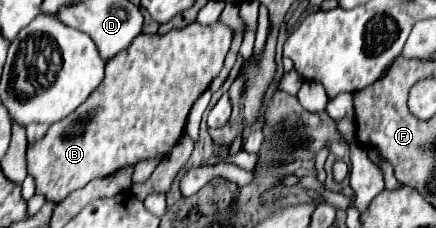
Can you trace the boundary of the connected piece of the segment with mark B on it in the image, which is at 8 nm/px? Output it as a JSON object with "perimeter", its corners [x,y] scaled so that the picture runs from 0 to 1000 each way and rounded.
{"perimeter":[[[438,101],[438,110],[420,118],[420,127],[392,127],[383,154],[333,154],[333,145],[319,145],[319,154],[300,180],[300,197],[296,197],[291,215],[282,215],[278,232],[268,232],[268,241],[259,241],[255,259],[245,259],[245,276],[241,276],[241,338],[236,338],[236,355],[227,364],[227,382],[204,417],[204,434],[200,434],[190,461],[181,461],[181,478],[172,478],[163,504],[154,504],[149,522],[122,539],[122,548],[112,557],[108,592],[103,592],[94,618],[85,618],[85,627],[76,627],[76,636],[62,645],[62,724],[67,724],[62,741],[67,741],[67,759],[80,776],[85,846],[99,846],[103,873],[135,890],[135,882],[144,882],[163,838],[186,829],[186,820],[200,811],[209,785],[245,776],[245,768],[255,768],[255,759],[264,759],[264,750],[273,750],[273,741],[282,741],[282,732],[305,732],[305,724],[314,724],[314,715],[323,715],[323,706],[374,697],[378,680],[388,680],[388,671],[397,662],[397,645],[420,610],[424,548],[429,548],[429,513],[433,513],[433,487],[438,487],[443,452],[461,425],[461,408],[479,382],[479,364],[502,329],[502,311],[507,311],[507,294],[511,294],[511,268],[516,268],[516,241],[521,241],[525,206],[530,206],[530,171],[534,171],[534,136],[530,136],[525,118],[516,118],[516,110],[507,110],[507,101],[493,101],[493,110],[479,110],[479,118],[475,118],[475,110],[456,110],[456,101]]]}

